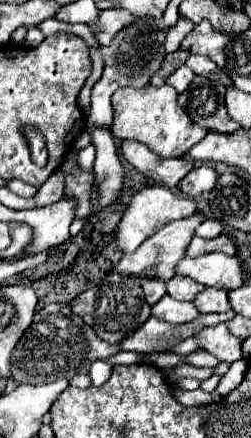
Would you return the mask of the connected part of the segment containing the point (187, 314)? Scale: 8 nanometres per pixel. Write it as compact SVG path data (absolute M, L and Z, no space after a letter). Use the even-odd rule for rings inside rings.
M165 294L155 306L151 306L151 316L161 318L169 324L185 324L197 318L199 310L195 308L193 302L179 302L169 294Z

